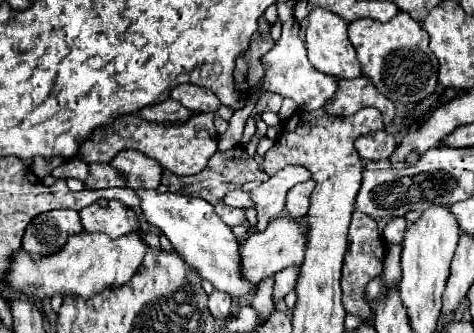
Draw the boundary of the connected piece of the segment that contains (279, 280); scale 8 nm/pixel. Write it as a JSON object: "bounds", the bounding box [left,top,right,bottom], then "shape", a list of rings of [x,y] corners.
{"bounds":[273,266,297,304],"shape":[[[291,266],[291,268],[287,268],[285,272],[279,272],[279,274],[275,276],[275,290],[273,290],[273,302],[275,302],[275,304],[277,304],[279,300],[283,300],[287,292],[293,290],[293,286],[295,286],[295,276],[297,276],[297,266]]]}

